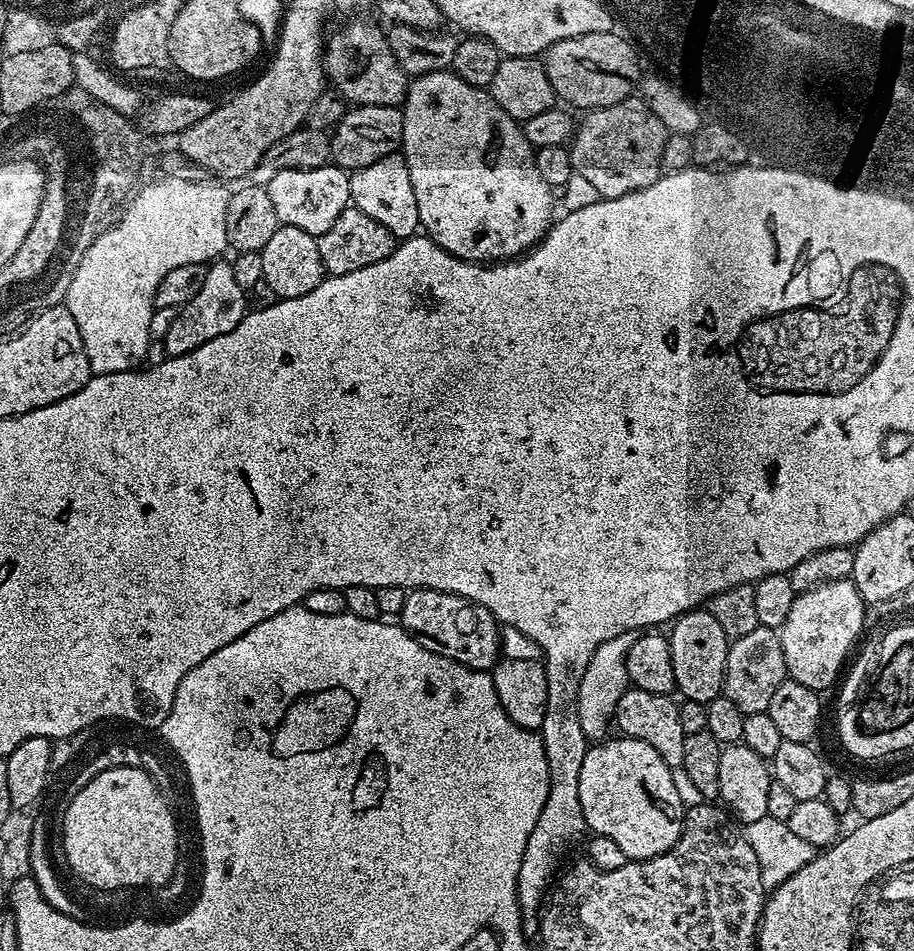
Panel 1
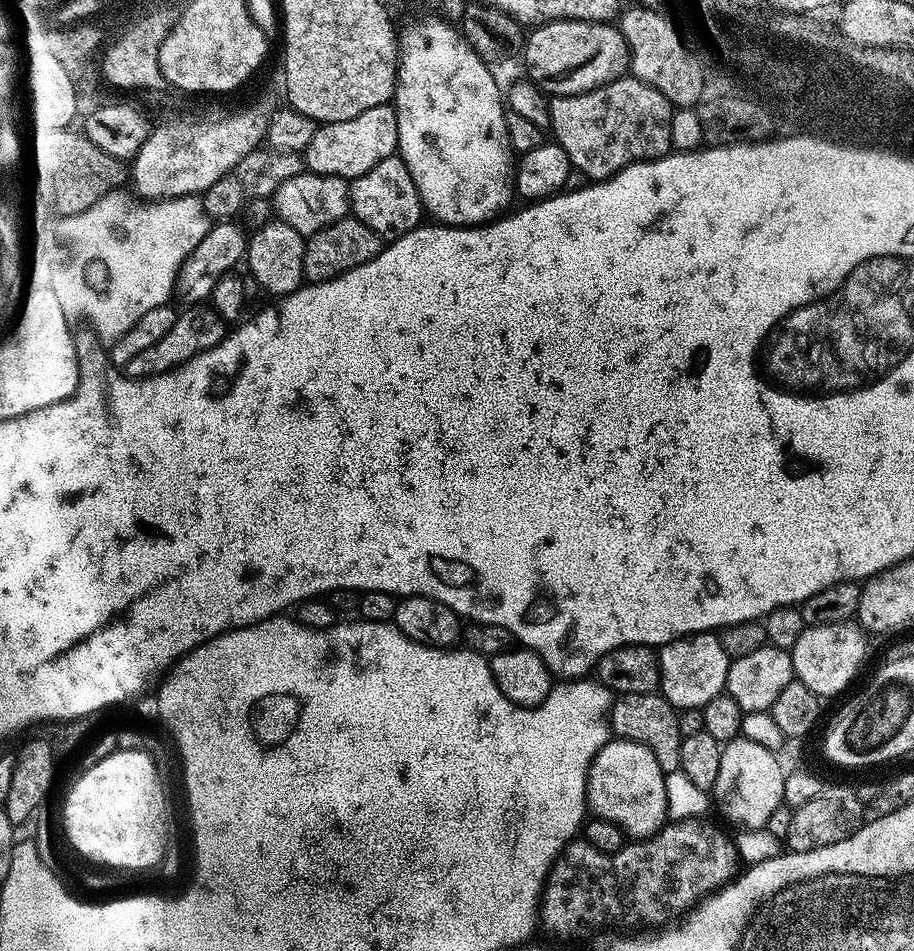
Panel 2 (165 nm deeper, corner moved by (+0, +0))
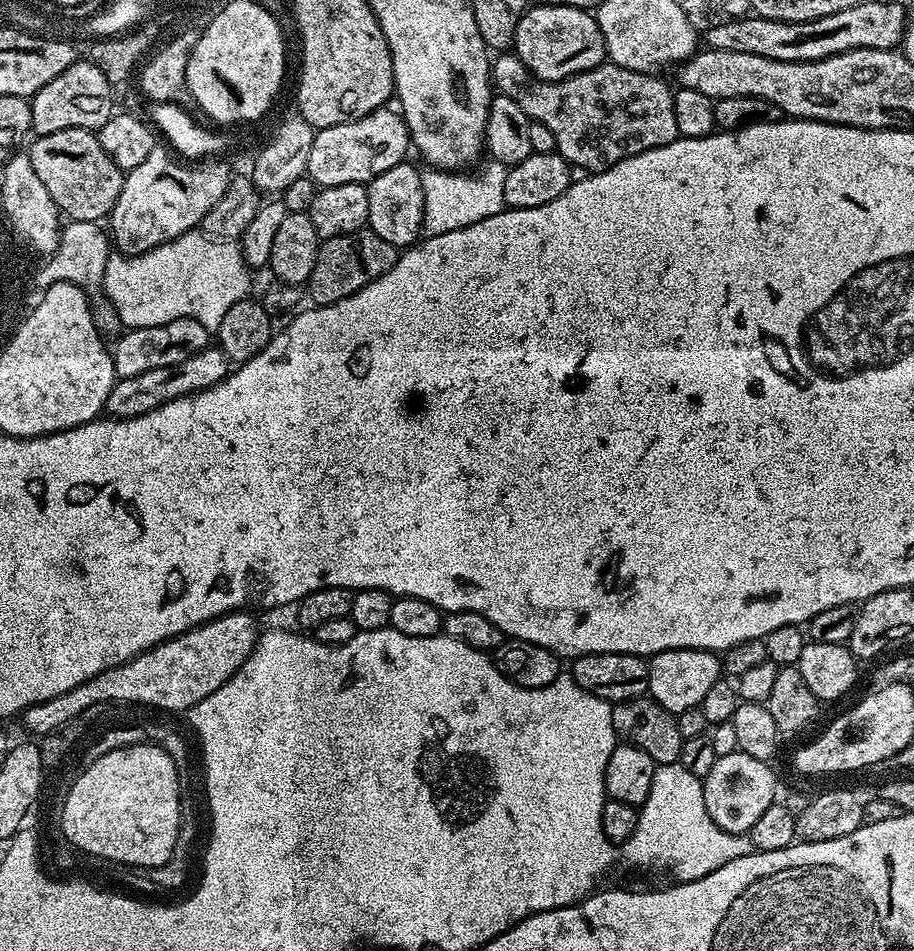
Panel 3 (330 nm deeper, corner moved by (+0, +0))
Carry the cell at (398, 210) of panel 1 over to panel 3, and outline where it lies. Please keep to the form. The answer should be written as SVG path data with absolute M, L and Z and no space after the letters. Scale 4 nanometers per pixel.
M405 162L390 166L390 170L378 174L366 185L370 202L367 227L374 234L378 234L378 238L390 242L397 250L411 248L422 236L424 187L420 181L421 175L421 169L416 169L411 162Z

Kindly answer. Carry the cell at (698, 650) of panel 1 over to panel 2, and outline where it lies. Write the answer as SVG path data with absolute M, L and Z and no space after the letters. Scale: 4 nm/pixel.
M715 631L694 632L691 636L679 636L659 649L660 687L659 695L665 696L677 710L703 708L710 698L725 691L730 658L722 650L722 642Z

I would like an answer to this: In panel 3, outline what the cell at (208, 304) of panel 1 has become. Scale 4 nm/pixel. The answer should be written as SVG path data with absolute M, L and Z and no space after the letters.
M209 346L203 352L194 354L189 360L183 360L174 366L146 370L137 376L125 376L117 379L116 385L110 390L104 403L104 412L112 418L146 414L174 398L188 396L191 392L217 384L219 380L228 375L229 371L224 353L220 351L219 347Z

